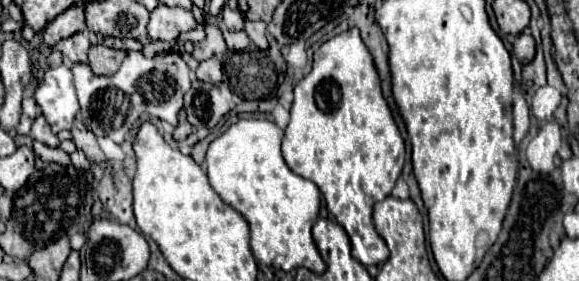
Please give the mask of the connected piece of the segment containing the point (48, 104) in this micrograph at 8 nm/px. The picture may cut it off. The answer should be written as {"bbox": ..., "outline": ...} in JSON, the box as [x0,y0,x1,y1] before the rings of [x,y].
{"bbox":[34,65,78,131],"outline":[[[68,65],[48,69],[42,83],[34,91],[34,99],[42,109],[42,115],[50,123],[52,131],[70,129],[78,113],[78,99],[72,85],[72,73]]]}

